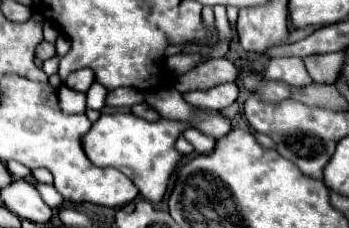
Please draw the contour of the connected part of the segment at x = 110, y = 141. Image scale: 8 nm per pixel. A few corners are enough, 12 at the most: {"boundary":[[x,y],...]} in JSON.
{"boundary":[[101,114],[81,138],[99,168],[163,199],[188,122]]}

